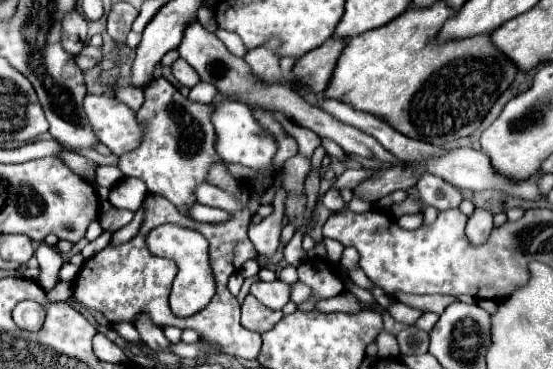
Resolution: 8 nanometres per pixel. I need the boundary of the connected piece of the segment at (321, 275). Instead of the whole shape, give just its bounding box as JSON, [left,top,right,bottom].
[297,258,345,312]

